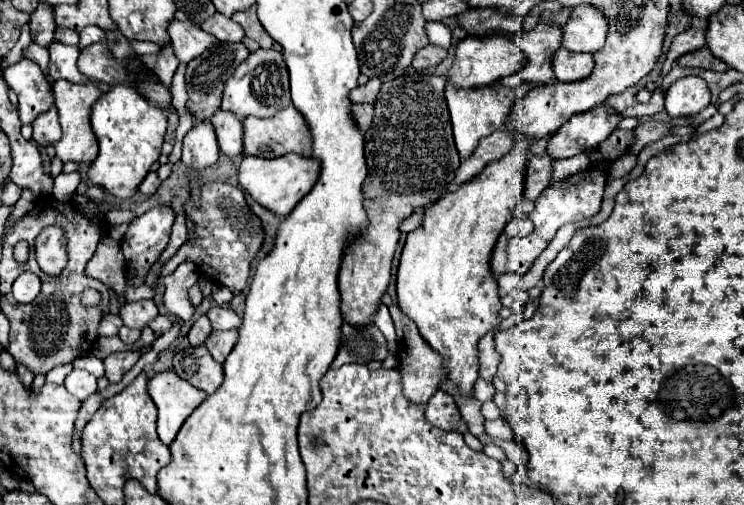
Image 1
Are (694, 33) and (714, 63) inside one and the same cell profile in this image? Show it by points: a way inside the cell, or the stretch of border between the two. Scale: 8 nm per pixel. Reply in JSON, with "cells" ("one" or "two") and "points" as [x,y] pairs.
{"cells":"two","points":[[677,60],[678,58],[680,58],[680,56],[683,56],[684,54],[689,54],[690,52],[700,50],[700,48],[707,47]]}

